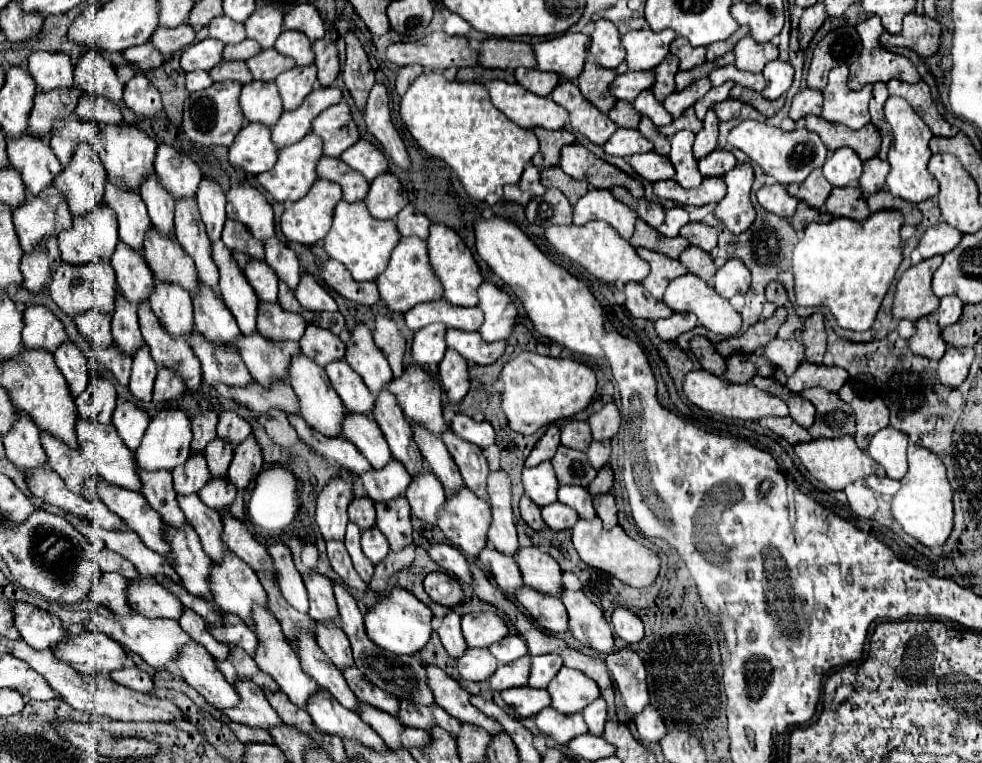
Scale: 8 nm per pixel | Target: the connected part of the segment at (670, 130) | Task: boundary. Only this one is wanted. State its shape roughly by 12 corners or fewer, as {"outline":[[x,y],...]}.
{"outline":[[694,108],[684,110],[670,126],[658,128],[664,136],[678,130],[700,132],[702,122],[696,118]]}

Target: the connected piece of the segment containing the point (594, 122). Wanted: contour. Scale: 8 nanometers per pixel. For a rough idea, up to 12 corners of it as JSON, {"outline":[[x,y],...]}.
{"outline":[[570,80],[550,98],[570,112],[570,124],[602,146],[618,128]]}

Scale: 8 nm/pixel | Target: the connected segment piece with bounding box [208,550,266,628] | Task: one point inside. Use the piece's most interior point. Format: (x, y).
(235, 587)

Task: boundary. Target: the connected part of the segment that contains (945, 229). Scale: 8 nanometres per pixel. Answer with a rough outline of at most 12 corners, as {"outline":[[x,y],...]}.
{"outline":[[946,222],[930,226],[918,250],[922,258],[948,254],[962,232]]}

